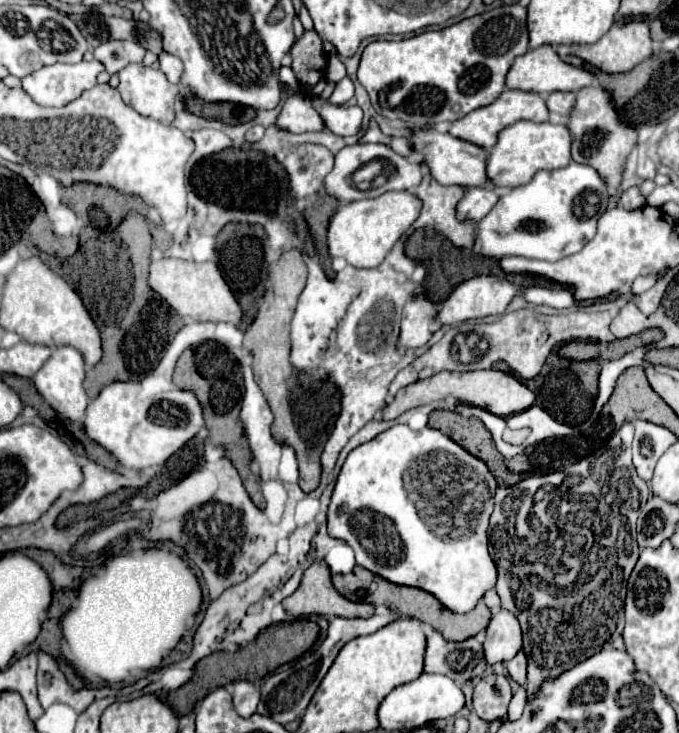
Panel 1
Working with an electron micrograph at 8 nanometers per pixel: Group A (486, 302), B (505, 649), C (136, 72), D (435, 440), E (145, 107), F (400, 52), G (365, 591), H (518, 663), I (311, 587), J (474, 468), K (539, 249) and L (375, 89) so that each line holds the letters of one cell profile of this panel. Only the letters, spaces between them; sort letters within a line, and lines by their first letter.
A
B
C E
D J
F L
G
H
I
K

